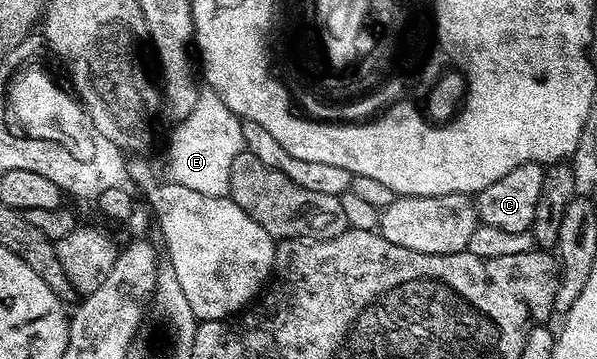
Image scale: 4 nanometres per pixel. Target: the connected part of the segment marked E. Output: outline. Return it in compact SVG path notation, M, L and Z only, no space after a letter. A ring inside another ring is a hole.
M204 89L198 101L194 101L194 109L190 109L188 116L176 127L168 143L170 159L167 178L195 192L206 193L207 196L227 196L230 189L230 165L234 165L234 157L245 150L240 116L231 111L226 101L218 98L215 91Z

